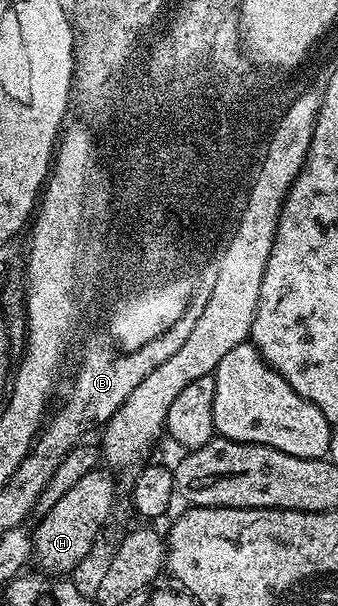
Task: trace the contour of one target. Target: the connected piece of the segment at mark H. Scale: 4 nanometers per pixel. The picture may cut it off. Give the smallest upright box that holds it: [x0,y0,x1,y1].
[33,468,114,576]

